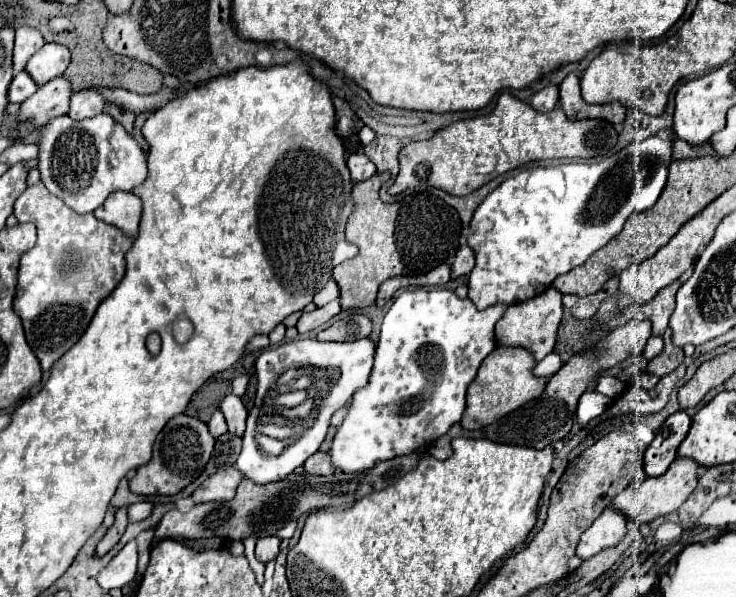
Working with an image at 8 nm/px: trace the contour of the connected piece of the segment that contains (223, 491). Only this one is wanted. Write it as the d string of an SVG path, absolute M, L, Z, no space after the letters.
M229 466L225 470L219 470L211 474L199 490L191 496L193 502L211 502L211 500L231 500L235 496L237 484L241 484L245 476L237 472L235 466Z

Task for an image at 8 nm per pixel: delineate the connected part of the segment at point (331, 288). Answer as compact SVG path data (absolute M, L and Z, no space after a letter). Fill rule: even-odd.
M329 280L329 282L315 294L313 304L315 304L315 306L325 306L327 302L331 302L331 300L335 300L335 298L339 298L339 288L337 288L337 284L335 284L333 280Z

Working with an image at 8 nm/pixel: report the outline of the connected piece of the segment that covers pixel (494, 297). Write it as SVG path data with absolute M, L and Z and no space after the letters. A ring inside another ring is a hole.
M651 136L631 144L599 164L559 164L547 168L527 168L497 186L475 210L471 228L477 232L469 238L469 246L477 252L477 264L469 274L469 298L485 310L499 302L517 304L545 292L551 282L583 264L593 252L613 240L627 216L649 210L665 188L667 168L671 164L671 142Z

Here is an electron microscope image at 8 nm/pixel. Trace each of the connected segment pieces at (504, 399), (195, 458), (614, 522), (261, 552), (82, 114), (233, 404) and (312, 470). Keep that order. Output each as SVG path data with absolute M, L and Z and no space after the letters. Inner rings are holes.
M499 346L479 368L477 378L469 386L467 392L467 410L463 416L465 430L477 430L481 426L489 426L499 418L507 416L509 412L517 410L529 400L535 400L545 390L547 378L539 378L533 374L535 358L529 350L519 346Z
M179 414L169 420L169 424L159 432L155 444L153 444L153 458L137 468L137 474L129 482L129 488L133 494L177 494L185 486L189 486L207 466L211 454L213 454L215 438L209 434L207 424L201 422L199 418Z
M607 506L601 516L591 524L589 530L581 534L579 546L577 546L577 556L581 560L587 560L595 556L597 552L615 546L623 536L625 536L625 524L627 518L619 510Z
M277 536L257 538L257 546L255 546L257 560L261 560L263 564L269 562L269 560L275 560L277 554L279 554L279 544L281 544L281 540Z
M89 88L89 90L81 90L81 92L75 92L71 96L71 110L69 110L69 116L73 120L85 120L85 118L91 118L91 116L97 116L103 112L103 96Z
M235 394L225 396L223 402L221 402L221 412L223 412L225 418L227 418L229 432L235 434L235 436L243 436L243 432L245 432L245 422L247 422L247 408L245 408L245 404L241 402L241 398L235 396Z
M317 452L305 462L305 472L307 474L319 474L319 476L331 476L335 472L335 468L329 460L329 454Z

